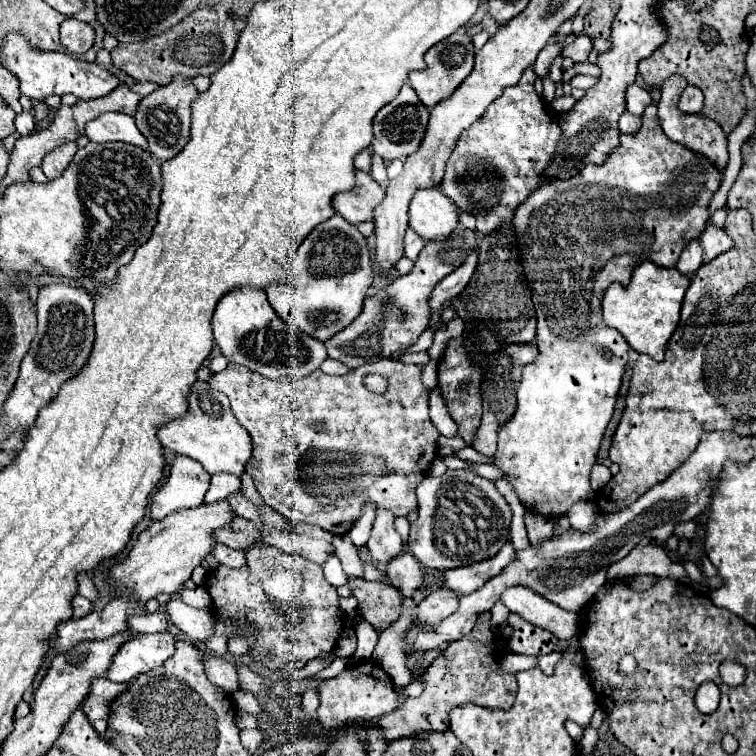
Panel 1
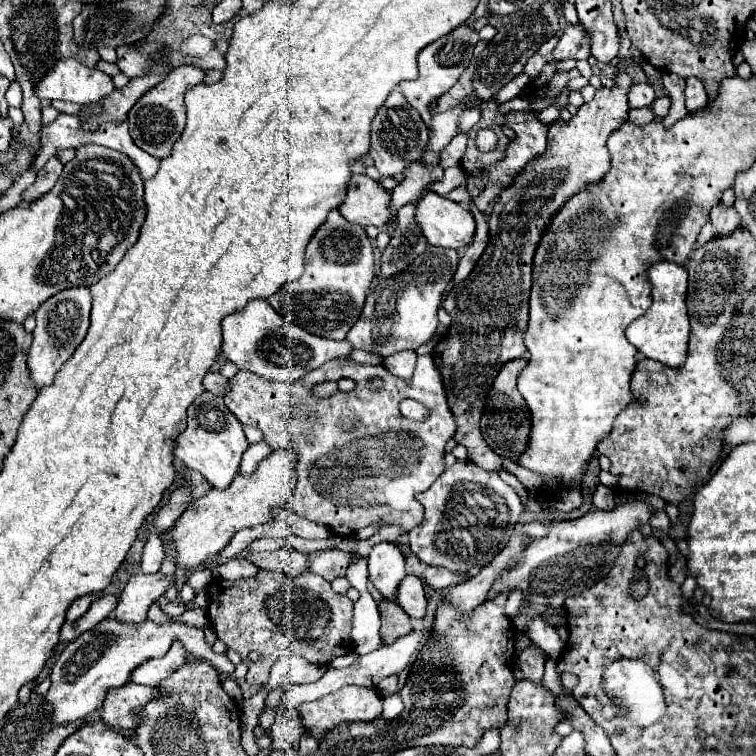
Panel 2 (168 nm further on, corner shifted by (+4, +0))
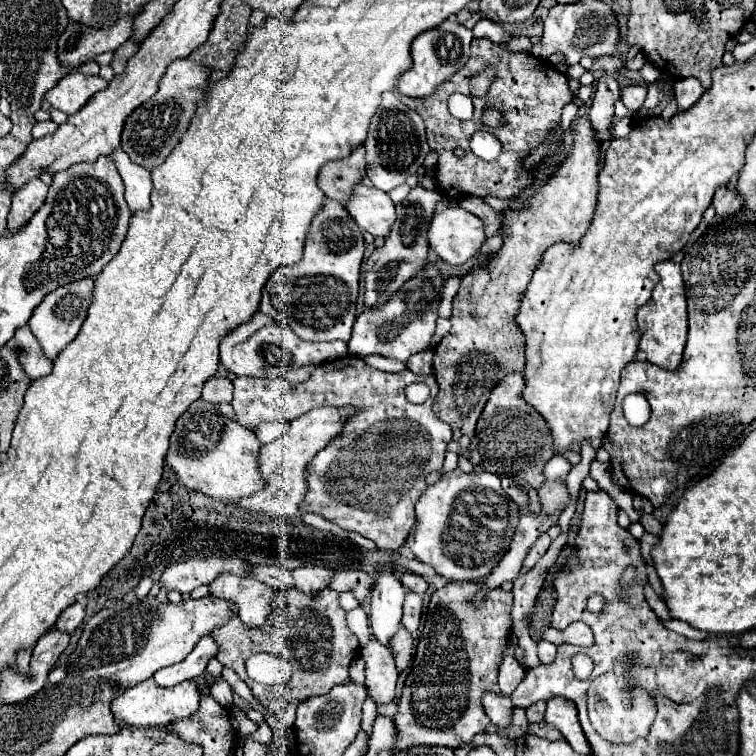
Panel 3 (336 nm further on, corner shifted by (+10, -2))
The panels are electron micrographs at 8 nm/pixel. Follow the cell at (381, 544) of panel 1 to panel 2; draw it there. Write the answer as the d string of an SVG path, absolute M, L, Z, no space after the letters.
M380 542L372 548L368 558L370 580L378 588L384 600L396 600L396 590L406 576L404 556L392 542Z

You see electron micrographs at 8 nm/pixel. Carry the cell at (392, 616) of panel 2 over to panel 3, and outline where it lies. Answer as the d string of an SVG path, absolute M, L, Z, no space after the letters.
M400 626L398 632L392 636L388 646L390 646L392 654L394 654L398 672L402 672L408 666L410 656L412 656L412 636L410 636L410 632L404 626Z

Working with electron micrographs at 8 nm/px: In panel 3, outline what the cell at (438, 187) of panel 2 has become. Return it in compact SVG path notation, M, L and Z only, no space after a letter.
M416 186L410 190L408 198L400 204L396 204L396 222L392 224L390 236L386 238L384 246L376 248L372 256L366 262L366 292L364 292L364 304L366 306L378 306L390 298L392 292L396 292L418 268L426 264L428 254L428 240L426 240L426 224L430 224L430 216L436 210L436 204L442 200L440 192L424 190L422 186Z

